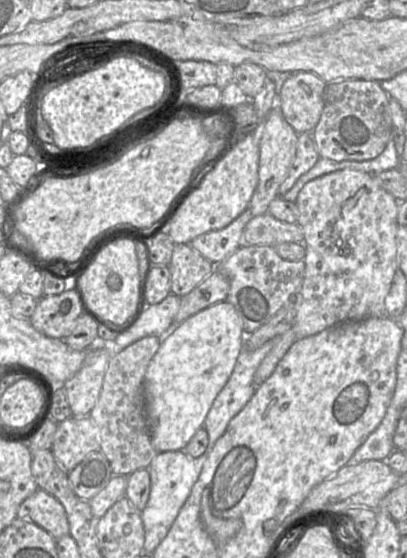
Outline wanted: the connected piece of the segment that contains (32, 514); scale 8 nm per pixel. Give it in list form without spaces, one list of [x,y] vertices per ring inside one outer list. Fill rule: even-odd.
[[[40,488],[21,503],[17,517],[34,522],[51,534],[55,540],[70,532],[63,505]]]

